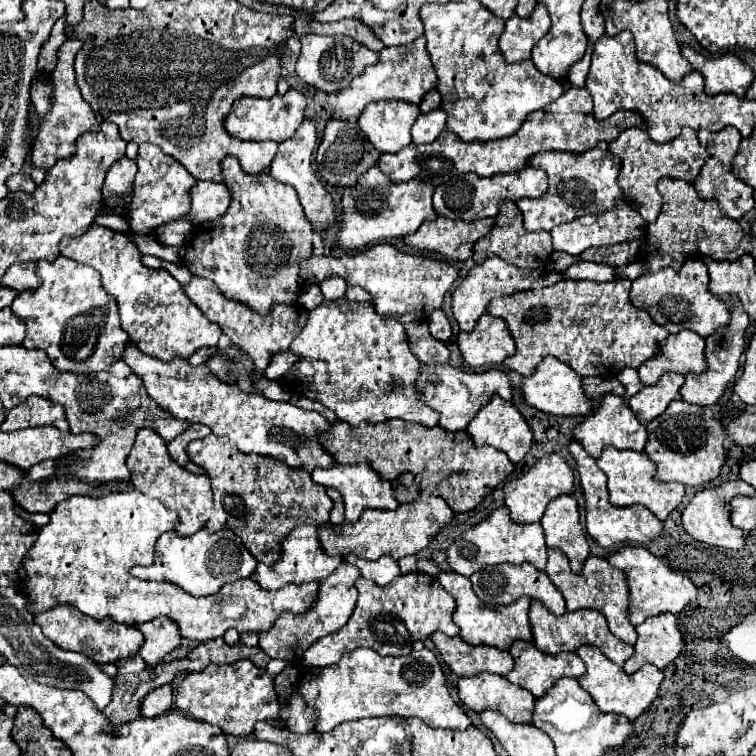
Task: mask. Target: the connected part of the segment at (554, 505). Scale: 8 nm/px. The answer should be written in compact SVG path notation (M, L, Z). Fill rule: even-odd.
M561 495L547 505L547 511L541 519L545 529L547 547L559 549L571 563L575 573L581 573L583 561L589 557L587 537L579 521L579 505L571 495Z

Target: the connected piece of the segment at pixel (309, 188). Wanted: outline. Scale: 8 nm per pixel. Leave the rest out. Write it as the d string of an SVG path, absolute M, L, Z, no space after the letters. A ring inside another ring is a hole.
M305 119L305 121L301 123L299 131L297 131L291 139L279 143L279 153L277 153L277 157L273 159L269 173L273 175L275 181L285 183L285 185L291 185L291 187L297 191L299 201L301 201L301 205L303 205L303 209L305 209L305 217L307 217L309 223L313 225L313 231L325 233L325 231L329 231L331 227L335 227L337 217L335 217L335 201L333 201L333 197L329 195L329 191L323 187L323 183L317 179L317 175L315 175L315 171L313 171L313 165L311 165L311 157L313 157L315 147L317 147L315 123L311 123L309 119Z

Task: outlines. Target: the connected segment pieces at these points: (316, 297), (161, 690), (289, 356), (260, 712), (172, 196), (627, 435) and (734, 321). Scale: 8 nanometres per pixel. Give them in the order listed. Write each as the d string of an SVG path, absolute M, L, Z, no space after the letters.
M311 285L305 293L301 293L301 297L299 297L299 303L305 307L305 309L315 309L319 303L323 303L323 293L321 293L321 289L317 287L317 285Z
M171 683L167 685L161 685L157 689L153 689L141 703L141 715L145 717L155 717L155 715L161 715L161 713L167 713L169 707L173 705L173 689L171 689Z
M289 349L287 351L281 351L279 355L275 353L271 357L269 367L265 369L265 377L267 379L281 379L283 375L289 373L289 369L293 367L293 363L297 363L297 361L299 361L299 357L295 353L291 353Z
M245 659L233 665L211 665L201 673L189 673L177 689L175 705L183 715L217 725L233 737L251 735L257 721L277 719L281 709L273 689L273 679L265 669L259 669Z
M145 143L139 145L139 153L137 153L137 177L135 177L135 191L133 191L133 201L129 205L129 223L131 223L131 231L135 235L149 235L153 237L153 231L161 225L173 223L183 219L189 209L191 209L191 197L189 191L191 187L197 183L197 179L183 171L183 167L179 167L179 163L175 163L175 159L171 159L167 153L163 153L159 147Z
M605 395L601 405L583 419L581 425L577 425L573 429L573 439L579 441L583 445L583 449L599 459L601 455L601 449L611 445L615 449L633 449L633 451L643 451L645 449L645 443L647 443L647 431L645 431L645 425L639 423L639 419L635 417L635 413L631 411L631 407L627 405L627 401L623 397L617 397L617 395Z
M735 303L735 307L731 307L731 323L727 327L723 327L723 333L717 331L717 335L707 337L707 363L709 363L707 371L703 375L685 375L685 385L683 385L681 397L687 403L701 405L701 407L719 403L727 385L735 381L735 375L739 371L739 357L747 343L745 341L747 327L749 327L749 315L739 307L739 303Z

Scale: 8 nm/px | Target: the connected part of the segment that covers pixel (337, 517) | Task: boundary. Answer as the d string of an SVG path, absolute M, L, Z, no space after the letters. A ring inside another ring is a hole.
M327 489L327 495L333 499L333 511L331 511L331 523L333 525L341 525L345 521L345 515L343 515L343 497L339 491L335 489Z

